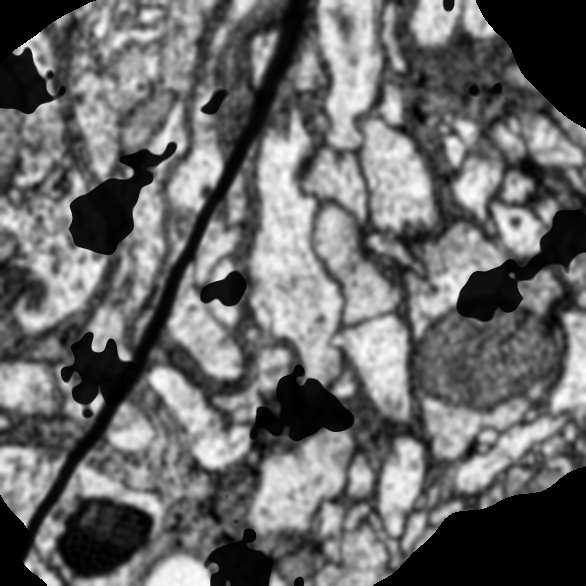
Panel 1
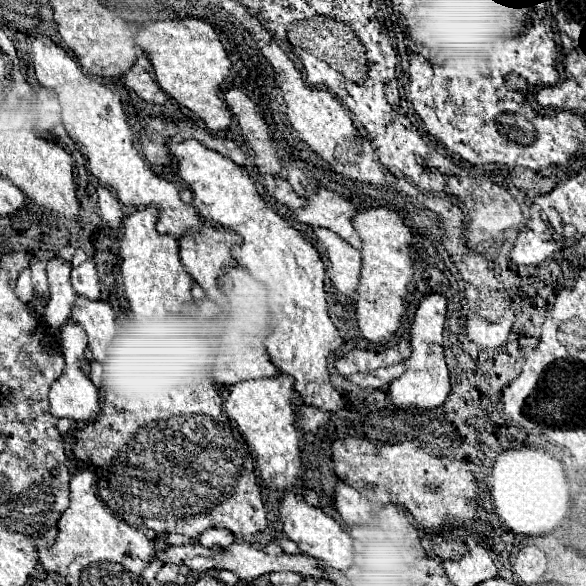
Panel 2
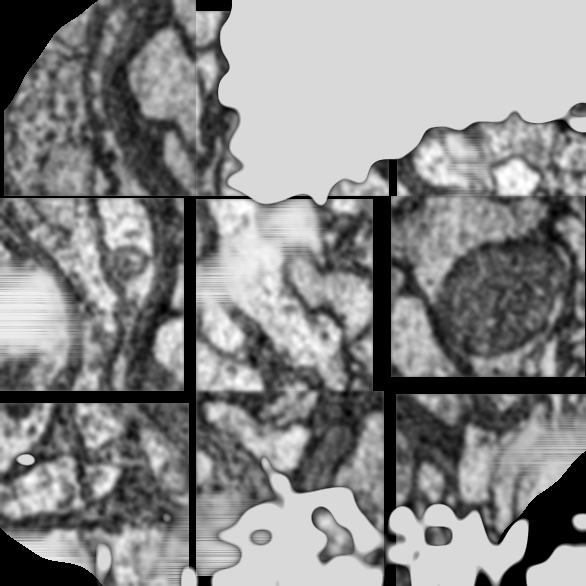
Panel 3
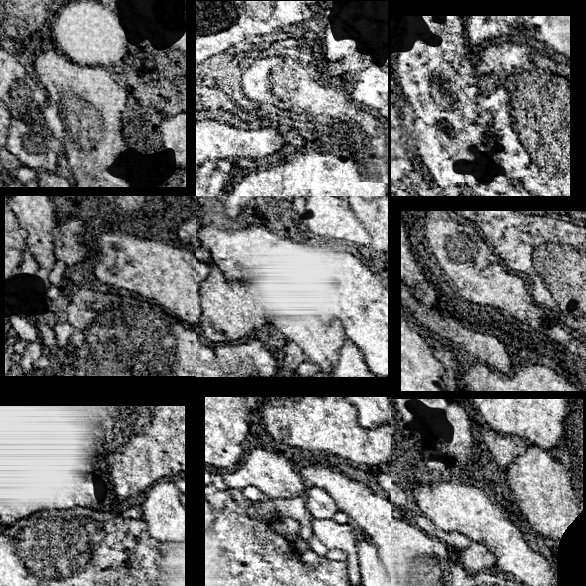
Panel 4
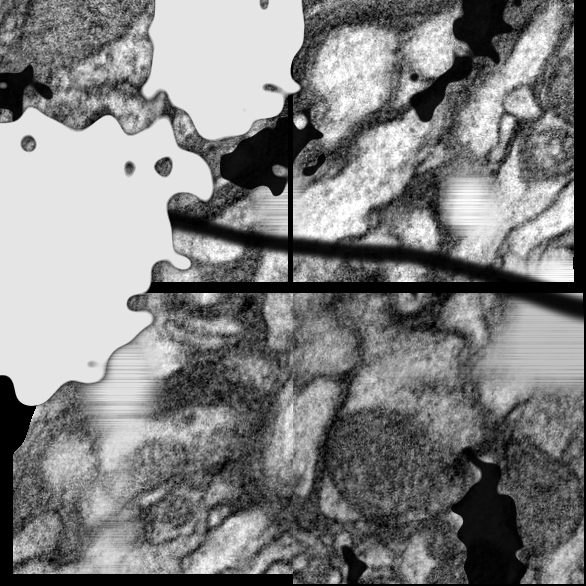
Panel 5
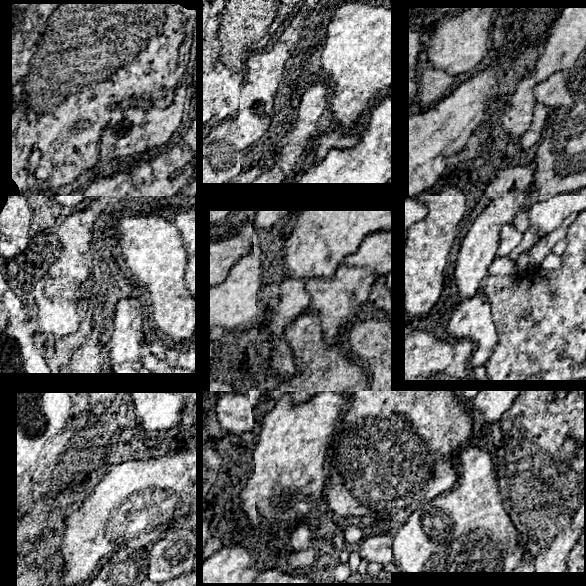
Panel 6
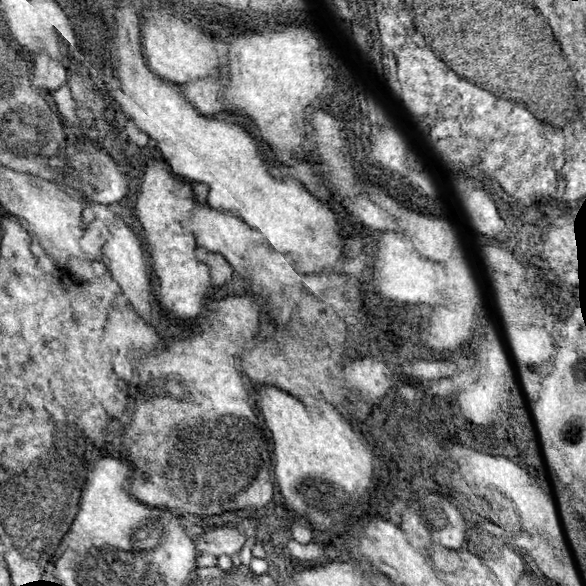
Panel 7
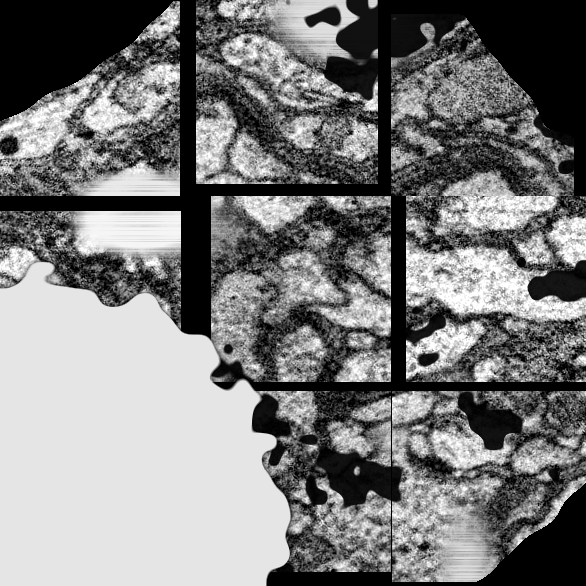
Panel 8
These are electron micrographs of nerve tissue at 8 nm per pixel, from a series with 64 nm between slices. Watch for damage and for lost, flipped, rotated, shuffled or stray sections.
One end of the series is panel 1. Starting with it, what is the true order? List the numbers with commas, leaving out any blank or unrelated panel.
1, 2, 3, 4, 5, 6, 7, 8

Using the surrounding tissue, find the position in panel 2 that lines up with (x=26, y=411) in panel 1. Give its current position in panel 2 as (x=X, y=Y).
(x=579, y=224)

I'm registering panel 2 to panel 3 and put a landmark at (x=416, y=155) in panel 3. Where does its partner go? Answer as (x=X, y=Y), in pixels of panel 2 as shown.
(x=107, y=304)

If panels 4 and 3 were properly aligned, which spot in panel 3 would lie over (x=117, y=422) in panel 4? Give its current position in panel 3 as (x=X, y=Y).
(x=504, y=276)

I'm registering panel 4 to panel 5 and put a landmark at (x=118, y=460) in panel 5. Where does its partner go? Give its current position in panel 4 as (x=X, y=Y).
(x=87, y=83)

